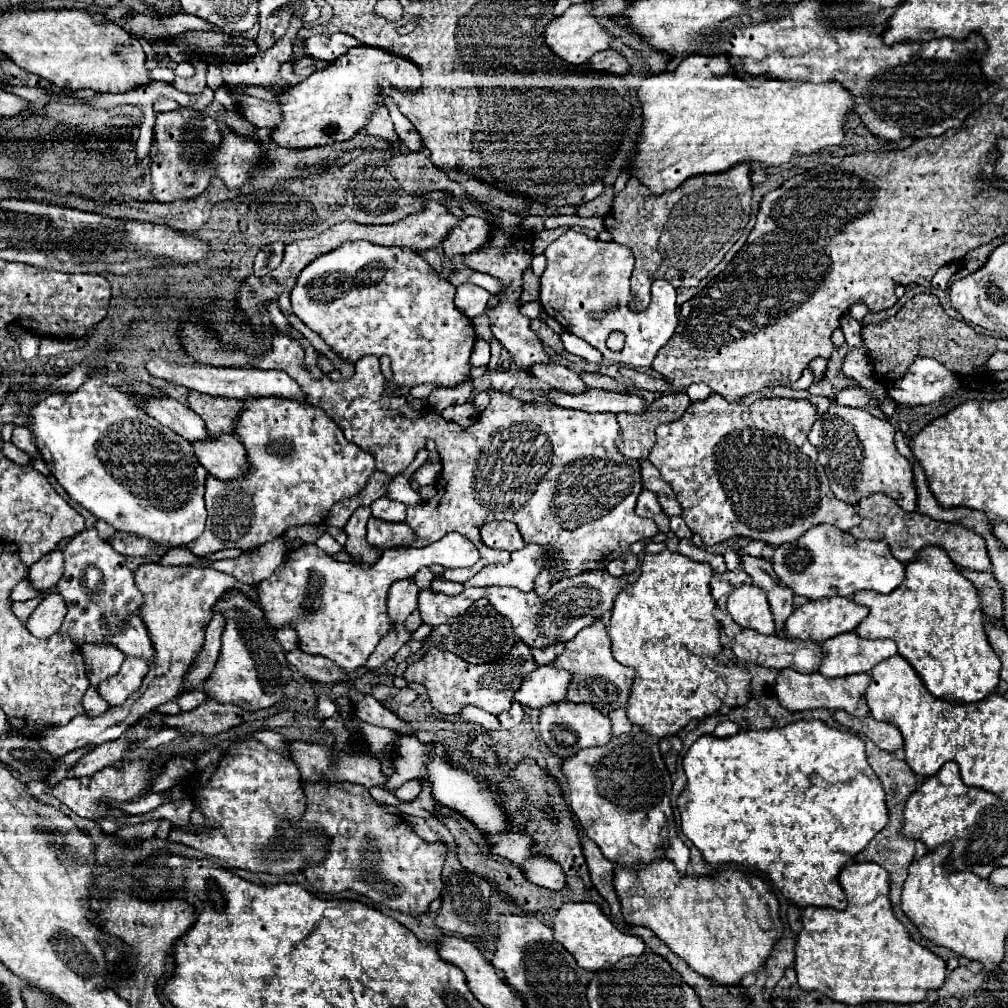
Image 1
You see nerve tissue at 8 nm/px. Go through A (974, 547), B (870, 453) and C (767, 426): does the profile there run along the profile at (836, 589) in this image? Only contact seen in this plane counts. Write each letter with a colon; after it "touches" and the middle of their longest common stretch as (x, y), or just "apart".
A: touches (878, 539)
B: apart
C: touches (811, 527)

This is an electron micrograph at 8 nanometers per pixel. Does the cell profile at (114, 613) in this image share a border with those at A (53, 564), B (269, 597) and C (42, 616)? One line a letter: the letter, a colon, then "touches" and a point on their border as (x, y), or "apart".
A: touches (63, 568)
B: apart
C: touches (66, 609)

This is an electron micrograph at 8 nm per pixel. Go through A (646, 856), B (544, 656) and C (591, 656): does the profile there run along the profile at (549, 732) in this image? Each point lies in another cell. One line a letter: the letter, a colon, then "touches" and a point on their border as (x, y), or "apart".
A: touches (588, 747)
B: apart
C: touches (587, 703)

